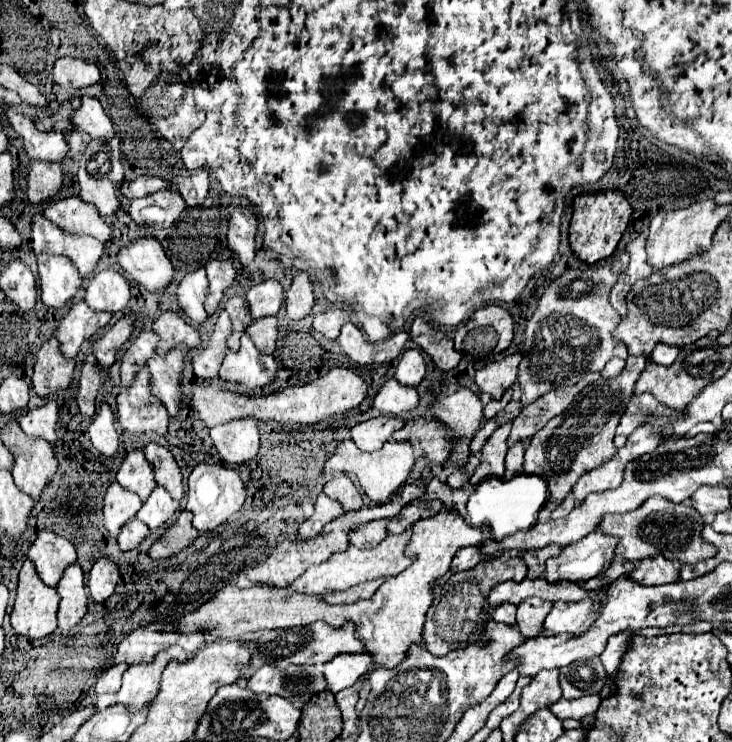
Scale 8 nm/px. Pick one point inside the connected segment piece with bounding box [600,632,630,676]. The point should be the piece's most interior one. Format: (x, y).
(616, 646)

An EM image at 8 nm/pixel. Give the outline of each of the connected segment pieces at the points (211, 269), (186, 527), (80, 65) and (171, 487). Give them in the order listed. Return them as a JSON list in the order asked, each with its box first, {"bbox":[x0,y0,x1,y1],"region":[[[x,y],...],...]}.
[{"bbox":[204,260,236,314],"region":[[[210,260],[204,268],[208,272],[208,282],[210,282],[204,306],[208,314],[214,314],[222,300],[224,290],[234,282],[236,270],[232,266],[232,260]]]},{"bbox":[148,510,198,560],"region":[[[182,510],[178,520],[158,540],[152,542],[148,554],[154,560],[168,558],[168,556],[180,552],[182,548],[190,546],[196,536],[198,536],[198,530],[192,526],[192,514],[188,510]]]},{"bbox":[52,56,100,90],"region":[[[70,56],[58,58],[54,62],[52,74],[54,74],[54,82],[68,90],[86,88],[100,82],[100,70],[94,64],[88,64],[84,60],[70,58]]]},{"bbox":[144,440,184,500],"region":[[[150,440],[146,446],[144,446],[144,454],[148,458],[148,462],[152,462],[152,468],[154,468],[154,474],[156,474],[156,482],[160,486],[164,486],[174,500],[180,500],[182,494],[184,494],[184,486],[182,486],[182,474],[180,474],[180,468],[172,456],[172,452]]]}]

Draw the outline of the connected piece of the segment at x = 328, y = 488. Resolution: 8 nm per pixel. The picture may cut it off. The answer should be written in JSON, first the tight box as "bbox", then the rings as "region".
{"bbox":[324,476,362,512],"region":[[[336,476],[330,482],[324,484],[324,494],[332,500],[338,500],[344,506],[344,512],[360,510],[362,508],[362,496],[356,488],[356,484],[348,476]]]}

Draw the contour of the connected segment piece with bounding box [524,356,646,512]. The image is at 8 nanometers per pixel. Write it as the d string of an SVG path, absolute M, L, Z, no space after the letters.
M628 356L624 370L616 378L600 378L594 382L594 386L586 386L578 394L576 402L570 404L570 408L554 416L542 430L532 436L532 442L524 456L524 472L532 472L546 480L550 498L544 508L548 512L562 504L568 490L572 490L572 486L584 472L604 464L608 458L612 458L612 454L616 454L614 430L618 426L618 418L624 406L628 406L630 402L636 378L644 370L644 366L644 356Z

